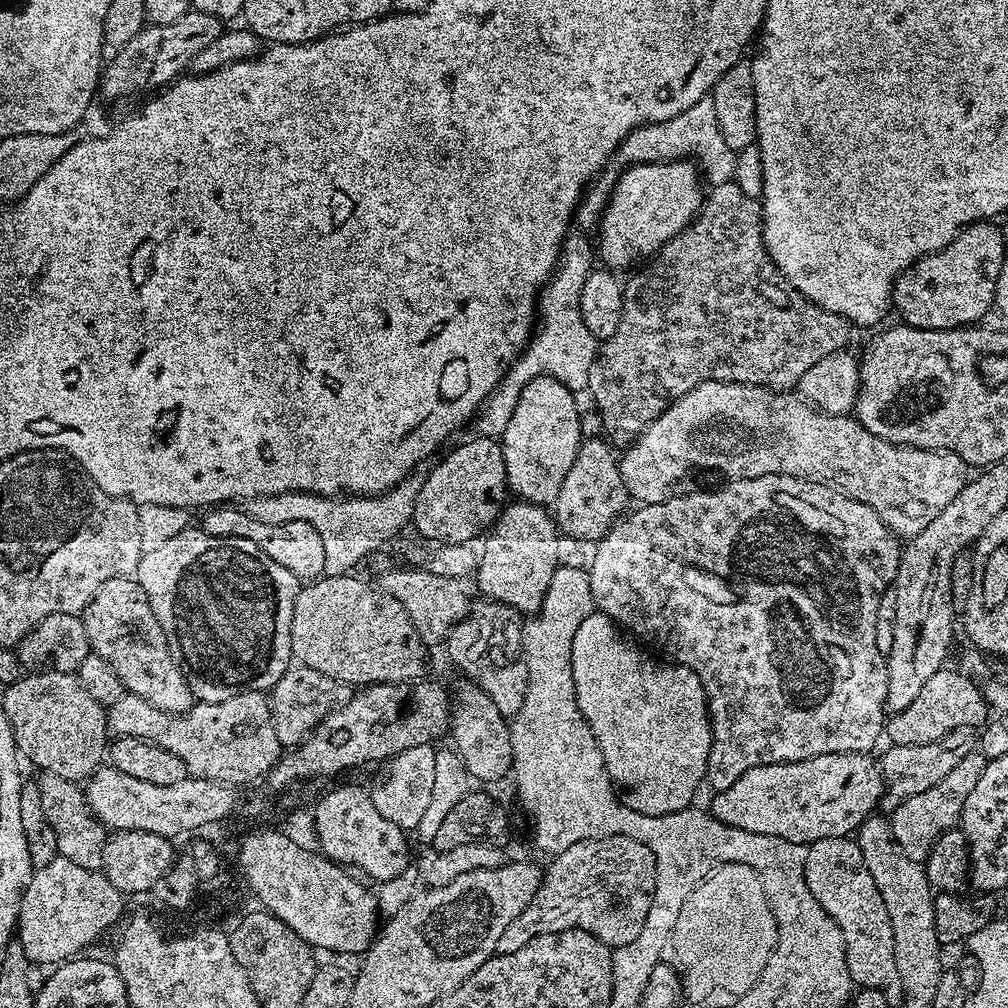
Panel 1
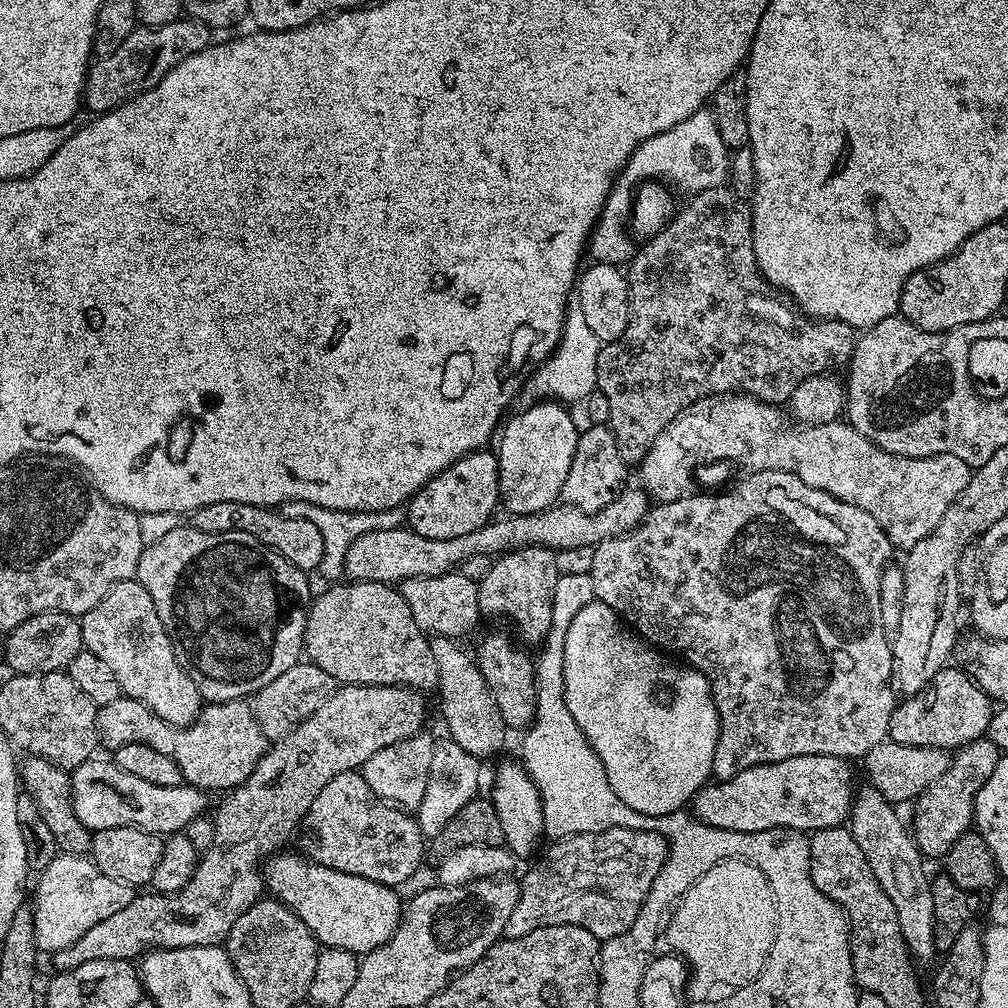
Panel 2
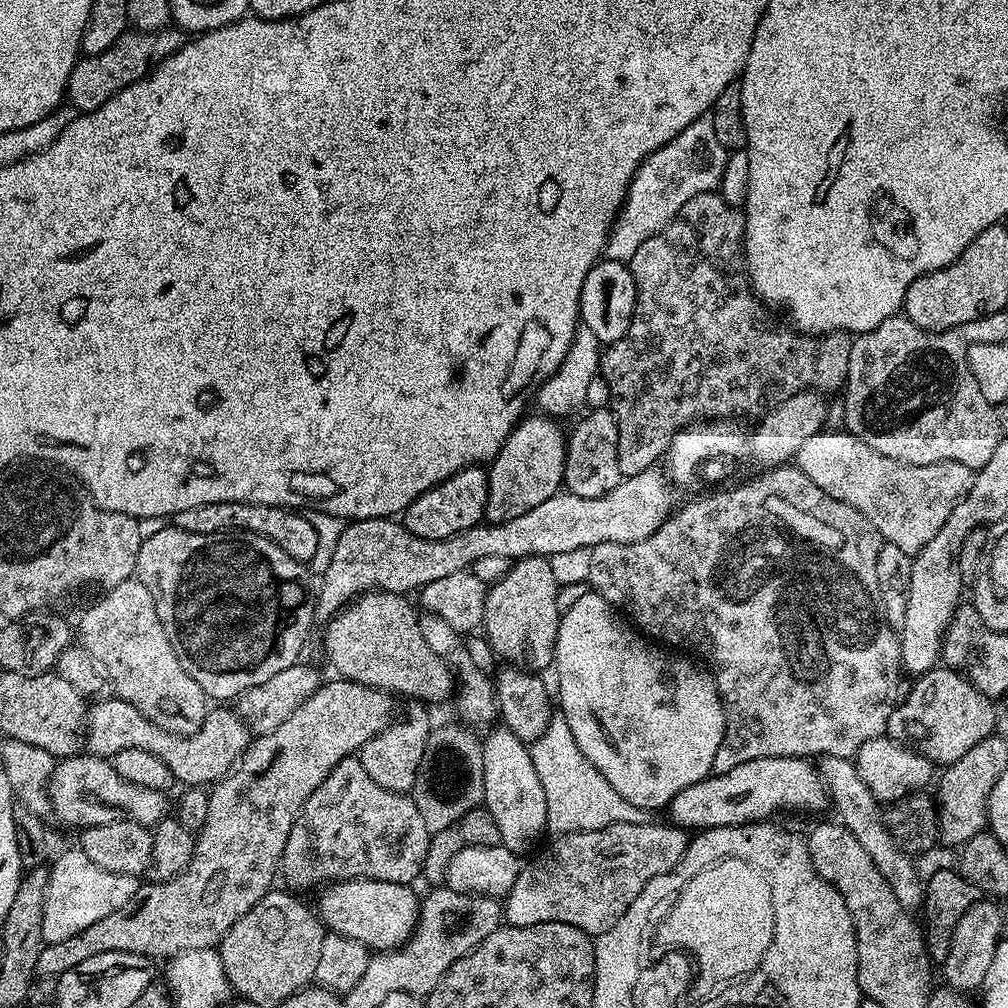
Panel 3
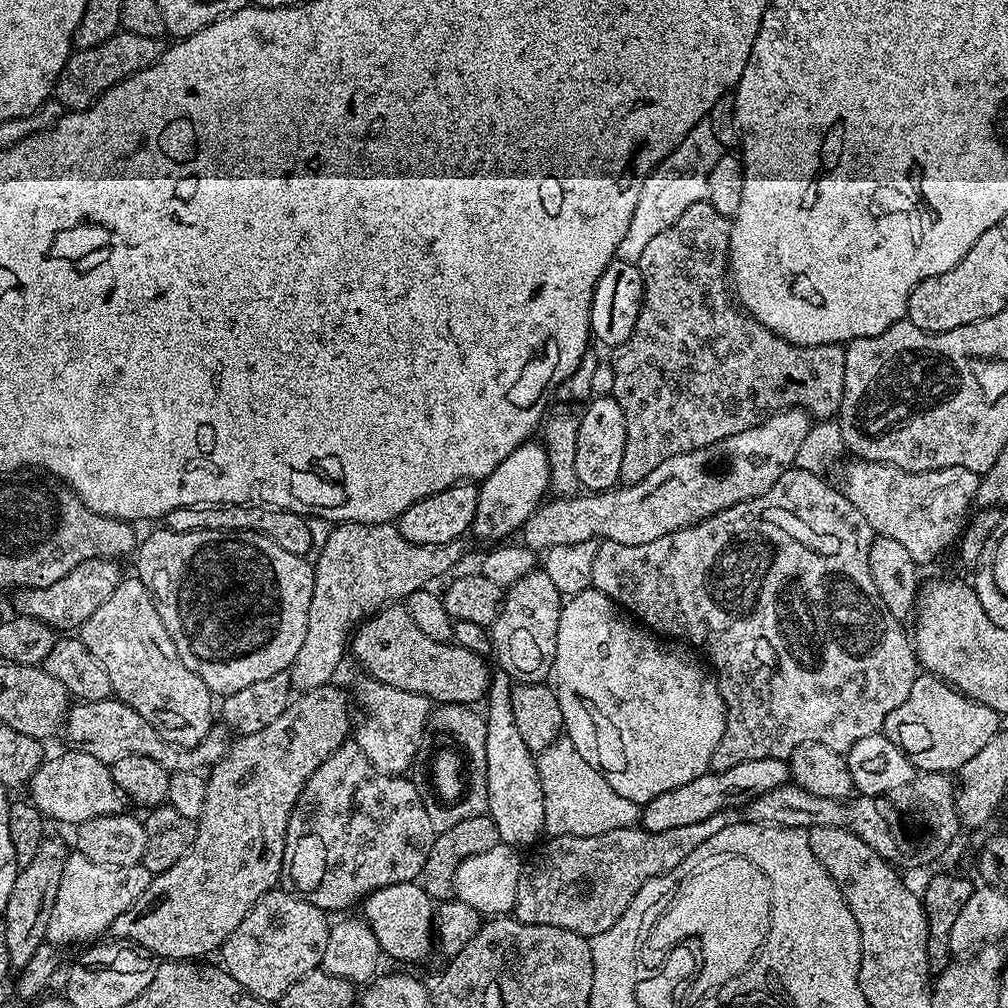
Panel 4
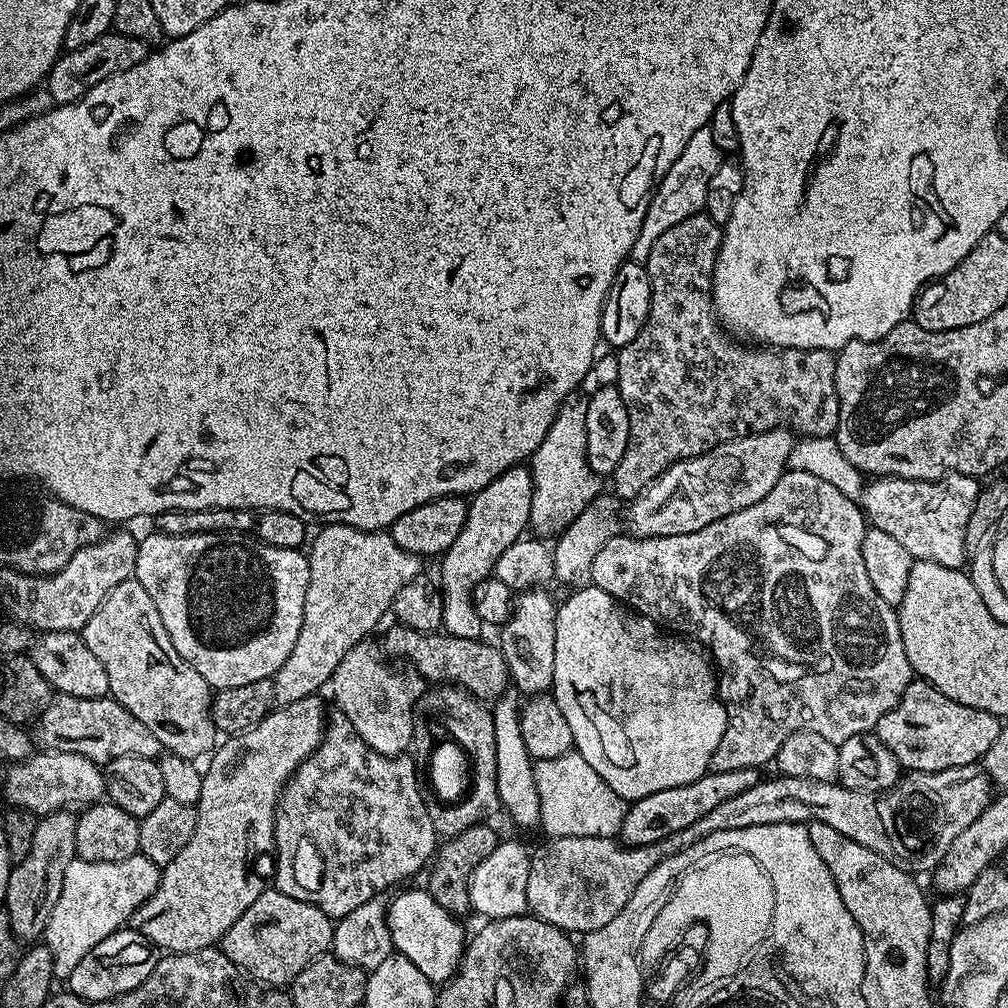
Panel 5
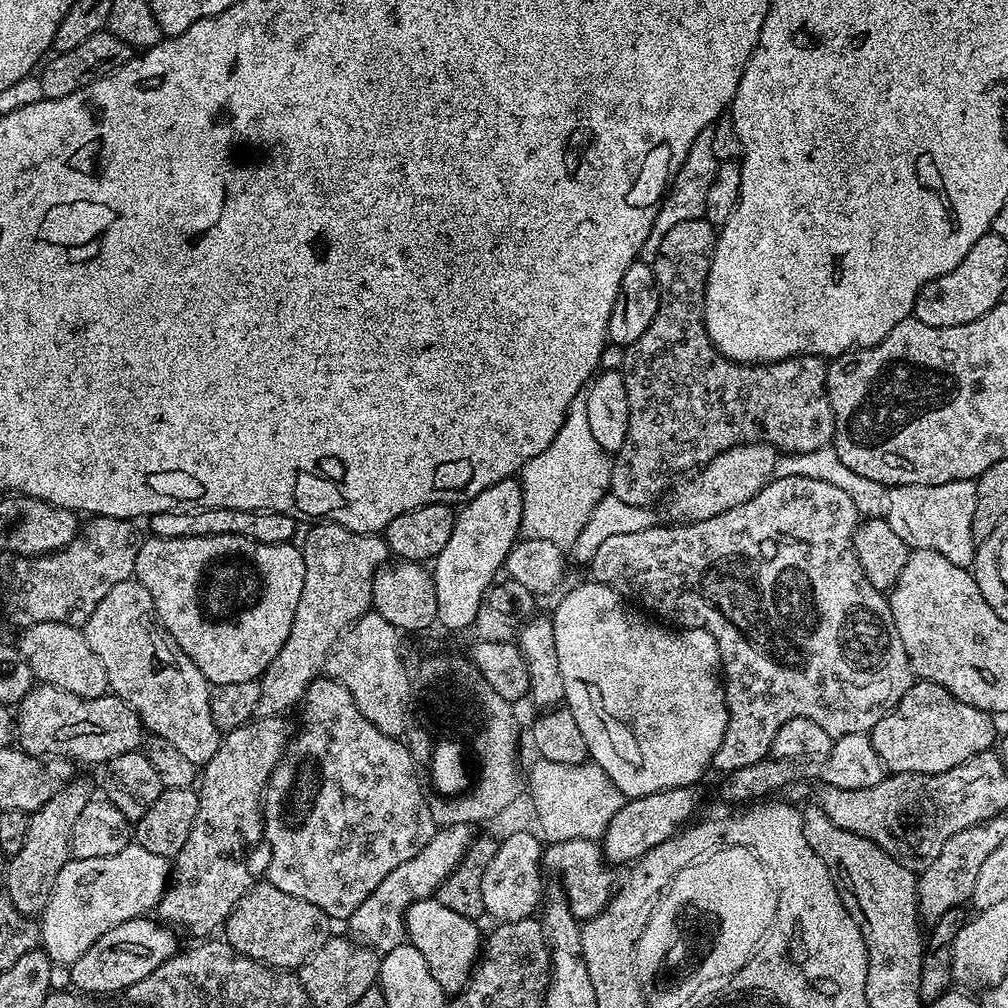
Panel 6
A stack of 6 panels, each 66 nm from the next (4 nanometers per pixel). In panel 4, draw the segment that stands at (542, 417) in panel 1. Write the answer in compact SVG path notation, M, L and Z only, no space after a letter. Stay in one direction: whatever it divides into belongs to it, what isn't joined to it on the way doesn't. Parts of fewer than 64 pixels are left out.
M529 442L518 446L518 450L506 454L504 461L494 469L494 474L479 485L478 510L474 514L471 535L480 540L507 541L511 537L508 535L519 533L536 509L545 503L547 496L544 495L549 495L551 482L551 462L545 445Z

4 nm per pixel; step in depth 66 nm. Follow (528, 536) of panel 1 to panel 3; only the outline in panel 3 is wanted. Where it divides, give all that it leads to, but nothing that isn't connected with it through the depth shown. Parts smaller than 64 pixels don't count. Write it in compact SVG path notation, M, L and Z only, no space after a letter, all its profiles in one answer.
M524 556L509 567L508 573L497 584L489 587L482 632L488 645L492 647L501 661L533 674L543 673L543 668L553 663L556 655L558 626L562 615L560 590L561 586L555 580L551 562L546 556Z

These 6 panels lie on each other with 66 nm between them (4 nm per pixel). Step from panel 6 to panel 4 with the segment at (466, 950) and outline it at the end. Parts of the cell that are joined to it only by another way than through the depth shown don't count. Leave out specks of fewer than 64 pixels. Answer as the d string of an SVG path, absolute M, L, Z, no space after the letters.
M419 883L395 884L374 890L362 901L363 919L378 938L380 951L396 960L424 960L434 948L434 902Z

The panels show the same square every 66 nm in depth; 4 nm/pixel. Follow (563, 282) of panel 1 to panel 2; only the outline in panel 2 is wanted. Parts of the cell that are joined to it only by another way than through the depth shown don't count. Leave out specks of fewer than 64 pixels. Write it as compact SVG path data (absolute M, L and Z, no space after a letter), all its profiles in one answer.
M569 303L564 314L564 333L560 335L560 343L552 355L527 377L526 388L528 384L536 398L555 398L560 402L586 399L591 392L597 391L596 371L601 347L602 341L594 334L594 330L590 330L590 326L586 326L579 303Z

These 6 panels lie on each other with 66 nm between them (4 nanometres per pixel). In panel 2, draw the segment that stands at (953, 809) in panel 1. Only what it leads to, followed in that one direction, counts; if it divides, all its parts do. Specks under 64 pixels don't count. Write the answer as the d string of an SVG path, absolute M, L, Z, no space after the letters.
M987 738L975 740L973 744L965 744L951 757L946 774L938 778L938 782L930 782L921 796L916 797L914 807L916 813L910 820L910 835L920 848L921 856L925 858L942 858L966 834L974 824L976 814L976 795L978 790L994 774L994 766L998 766L1001 751Z

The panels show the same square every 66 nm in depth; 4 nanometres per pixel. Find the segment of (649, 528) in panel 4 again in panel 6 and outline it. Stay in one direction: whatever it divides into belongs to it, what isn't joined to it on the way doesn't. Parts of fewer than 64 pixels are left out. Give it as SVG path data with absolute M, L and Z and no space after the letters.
M763 442L734 446L718 454L703 468L677 479L666 493L663 511L666 516L668 511L672 519L669 521L673 525L693 524L718 514L726 514L726 510L734 510L734 506L742 506L742 502L754 498L754 494L761 492L765 484L773 479L772 471L777 455L777 449Z

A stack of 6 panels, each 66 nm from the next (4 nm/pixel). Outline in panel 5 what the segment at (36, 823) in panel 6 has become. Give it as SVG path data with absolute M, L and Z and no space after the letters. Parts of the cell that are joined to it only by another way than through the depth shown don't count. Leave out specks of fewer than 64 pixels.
M72 810L39 817L30 854L12 865L6 894L2 897L2 908L8 913L16 939L21 942L39 941L46 930L46 922L50 922L50 910L54 910L54 902L58 902L58 894L62 894L62 878L66 874L66 866L77 859L76 817L77 813Z

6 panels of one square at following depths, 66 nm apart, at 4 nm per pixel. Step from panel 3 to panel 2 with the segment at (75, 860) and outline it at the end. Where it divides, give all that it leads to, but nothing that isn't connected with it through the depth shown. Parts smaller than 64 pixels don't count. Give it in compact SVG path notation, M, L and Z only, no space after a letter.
M57 854L46 866L44 872L39 873L36 884L36 897L30 900L32 917L34 918L34 934L36 935L36 947L41 953L51 954L70 946L70 942L78 942L90 926L102 922L102 918L110 918L110 914L118 914L122 906L126 906L134 895L133 889L129 885L118 882L106 874L102 874L96 869L95 864L87 855L69 856L67 854Z

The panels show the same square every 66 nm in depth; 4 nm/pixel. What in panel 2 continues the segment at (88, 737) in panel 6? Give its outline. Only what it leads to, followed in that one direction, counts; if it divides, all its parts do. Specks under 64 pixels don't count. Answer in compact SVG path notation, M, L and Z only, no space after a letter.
M121 694L114 702L106 702L97 711L96 725L100 728L103 747L108 747L108 750L130 746L130 742L142 742L142 746L150 746L166 754L166 758L171 758L178 765L178 770L182 770L185 784L201 790L213 788L220 793L246 782L266 751L262 726L258 726L258 718L254 718L247 699L205 703L193 724L187 728L173 728L158 718L150 706L142 706L142 702Z

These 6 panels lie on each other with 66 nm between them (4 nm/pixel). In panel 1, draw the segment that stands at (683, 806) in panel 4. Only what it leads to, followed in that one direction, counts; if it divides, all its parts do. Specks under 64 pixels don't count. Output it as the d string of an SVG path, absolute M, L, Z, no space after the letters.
M839 752L838 754L826 754L815 756L802 762L782 762L781 764L763 764L754 766L754 770L746 770L734 786L715 793L711 798L710 811L715 820L721 820L726 826L738 826L738 830L750 830L750 834L770 834L774 838L786 838L786 842L798 842L799 844L813 844L822 838L838 838L839 836L852 836L859 829L860 825L868 821L868 817L877 811L880 799L886 796L884 787L884 776L880 773L880 766L875 755L867 752Z

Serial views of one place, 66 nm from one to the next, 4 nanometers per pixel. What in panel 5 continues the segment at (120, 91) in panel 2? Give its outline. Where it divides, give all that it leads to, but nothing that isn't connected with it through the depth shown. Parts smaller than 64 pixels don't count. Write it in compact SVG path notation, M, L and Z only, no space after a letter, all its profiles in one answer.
M115 30L107 32L102 38L90 42L90 46L82 46L73 52L65 51L58 57L46 77L48 93L57 105L73 104L91 88L98 86L98 82L122 70L130 70L130 66L138 66L138 62L145 60L149 51L149 45L138 42L138 38L126 38L126 34Z

